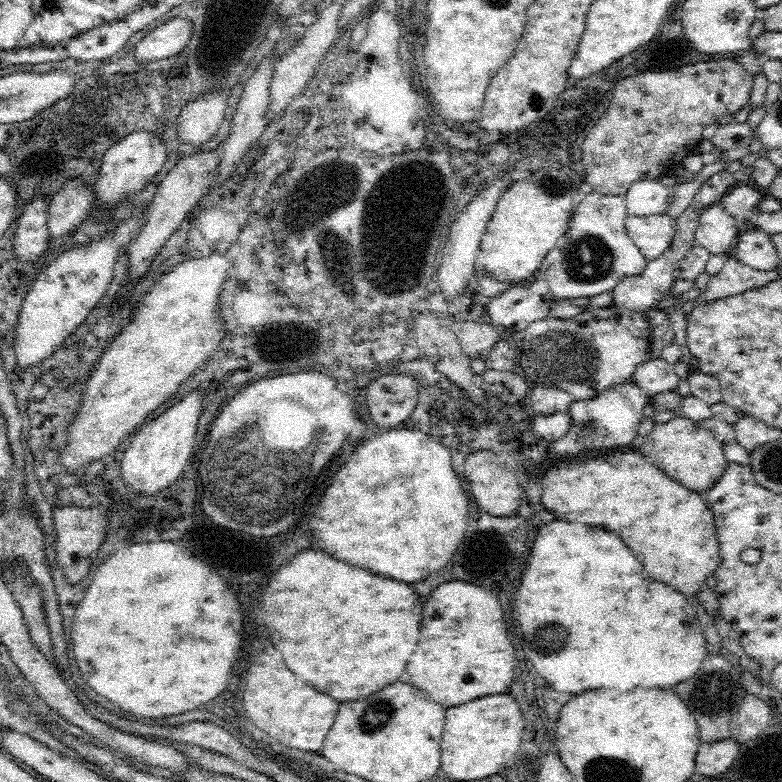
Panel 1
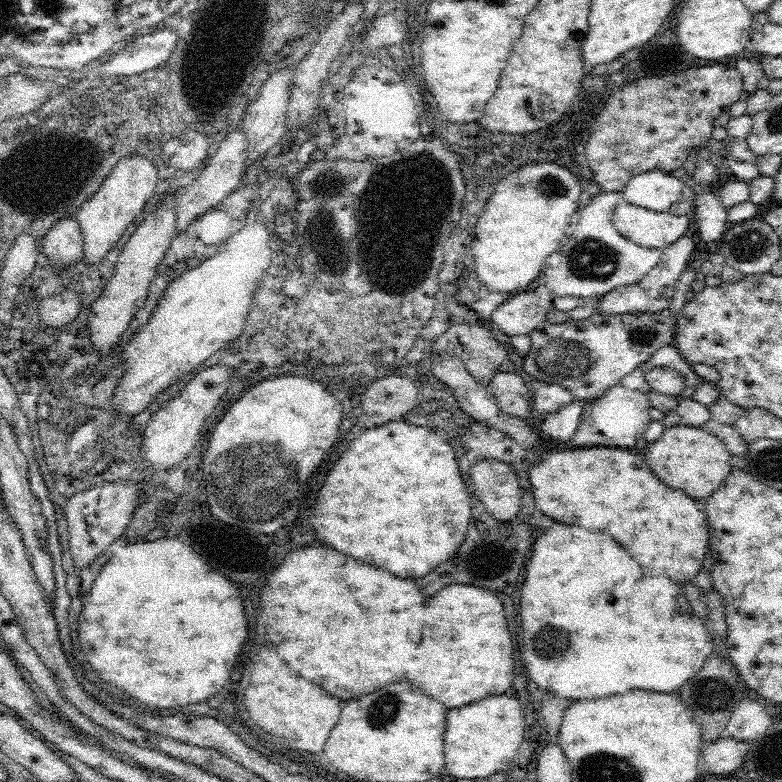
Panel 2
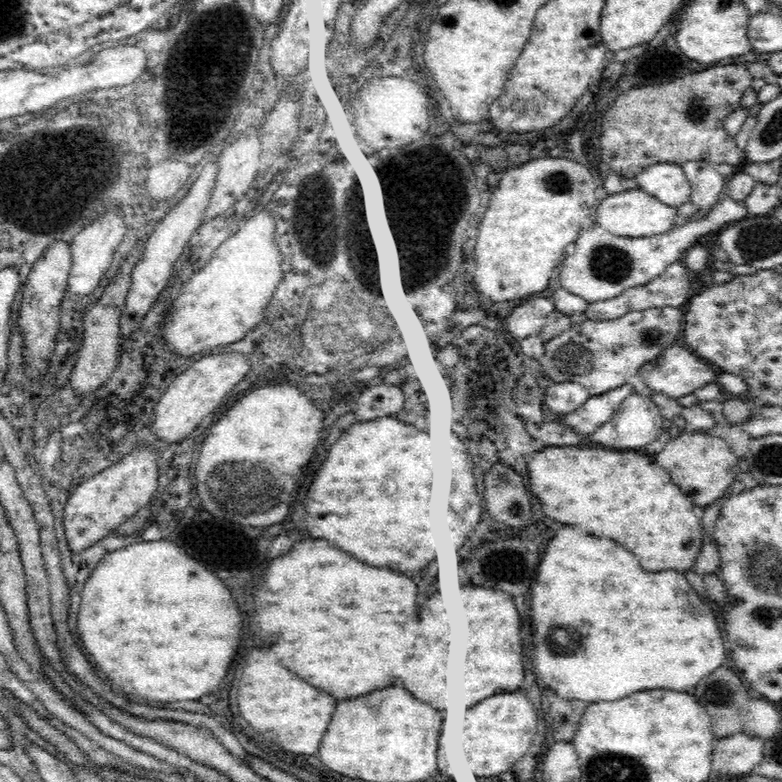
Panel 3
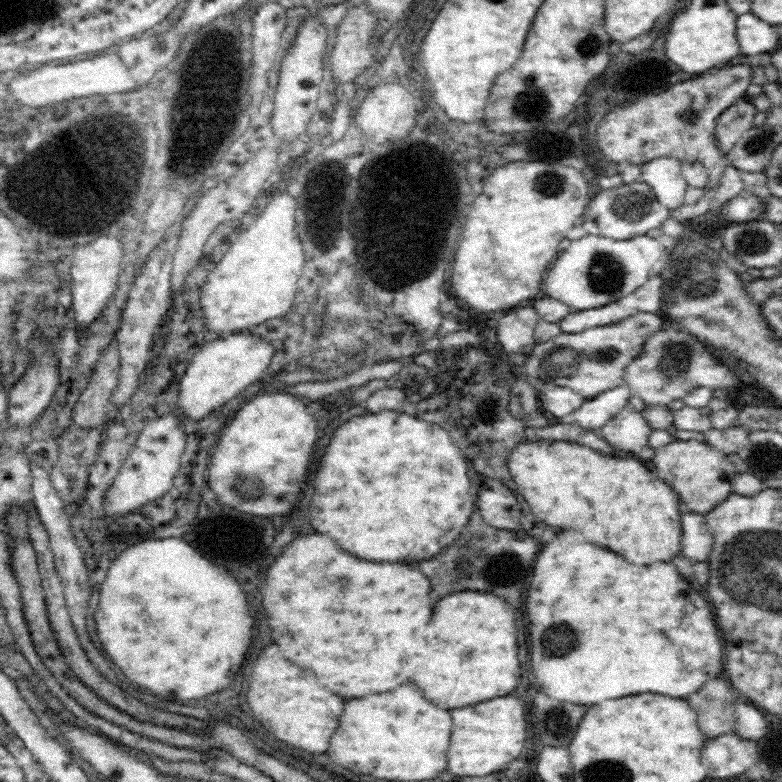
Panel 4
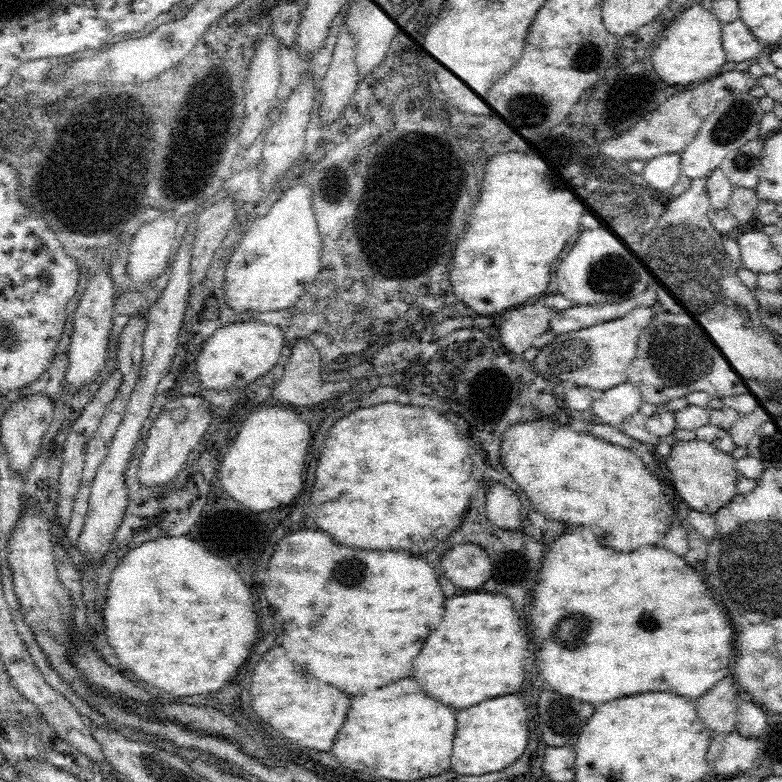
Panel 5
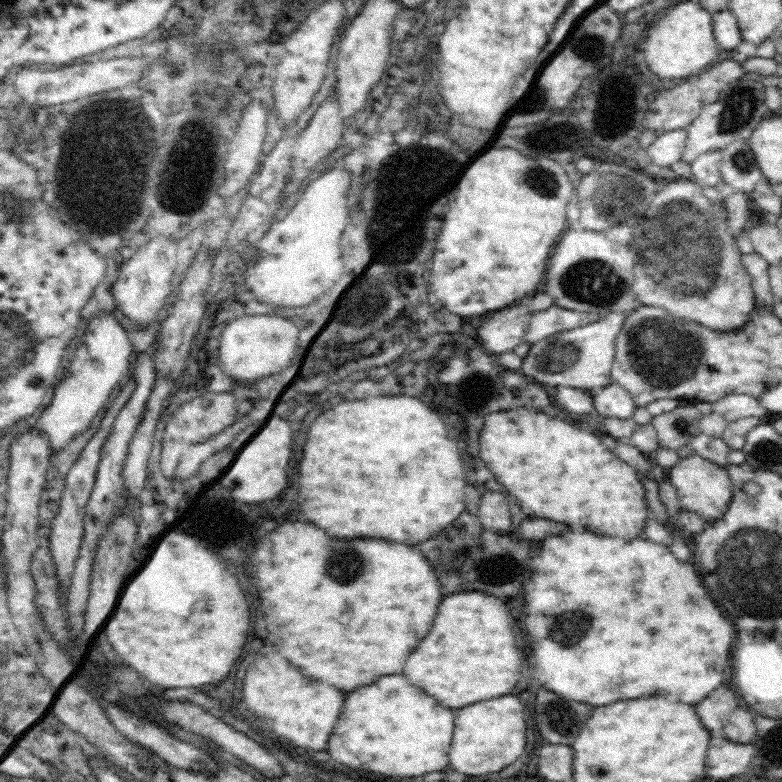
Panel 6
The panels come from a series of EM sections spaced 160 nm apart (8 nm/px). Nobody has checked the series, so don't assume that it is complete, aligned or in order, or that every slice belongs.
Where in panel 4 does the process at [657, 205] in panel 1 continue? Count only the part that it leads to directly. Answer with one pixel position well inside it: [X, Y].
[664, 176]

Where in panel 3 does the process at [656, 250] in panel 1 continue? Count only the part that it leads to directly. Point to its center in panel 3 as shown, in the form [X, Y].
[633, 214]

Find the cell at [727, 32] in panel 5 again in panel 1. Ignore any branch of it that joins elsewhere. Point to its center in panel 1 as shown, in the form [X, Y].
[778, 45]

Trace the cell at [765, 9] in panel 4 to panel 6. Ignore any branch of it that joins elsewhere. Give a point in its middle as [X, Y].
[759, 13]

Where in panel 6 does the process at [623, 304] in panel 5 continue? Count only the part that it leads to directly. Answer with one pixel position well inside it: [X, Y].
[556, 320]

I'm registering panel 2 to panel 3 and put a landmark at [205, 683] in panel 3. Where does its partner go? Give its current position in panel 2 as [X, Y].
[214, 681]

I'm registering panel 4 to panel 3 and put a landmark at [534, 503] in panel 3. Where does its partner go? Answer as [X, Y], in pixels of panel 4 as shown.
[526, 505]

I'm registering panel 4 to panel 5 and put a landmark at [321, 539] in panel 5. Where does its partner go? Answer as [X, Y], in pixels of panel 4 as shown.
[319, 541]

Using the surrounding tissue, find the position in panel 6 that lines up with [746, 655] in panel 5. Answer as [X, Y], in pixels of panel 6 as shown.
[739, 658]

